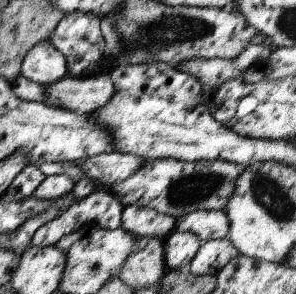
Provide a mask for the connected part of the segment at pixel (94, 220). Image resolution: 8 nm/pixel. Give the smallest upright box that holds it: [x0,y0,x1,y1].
[32,188,123,248]

